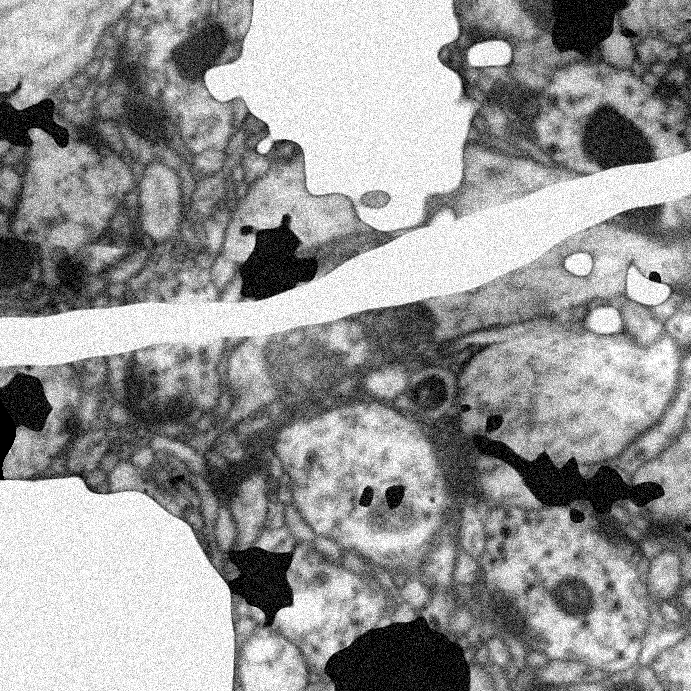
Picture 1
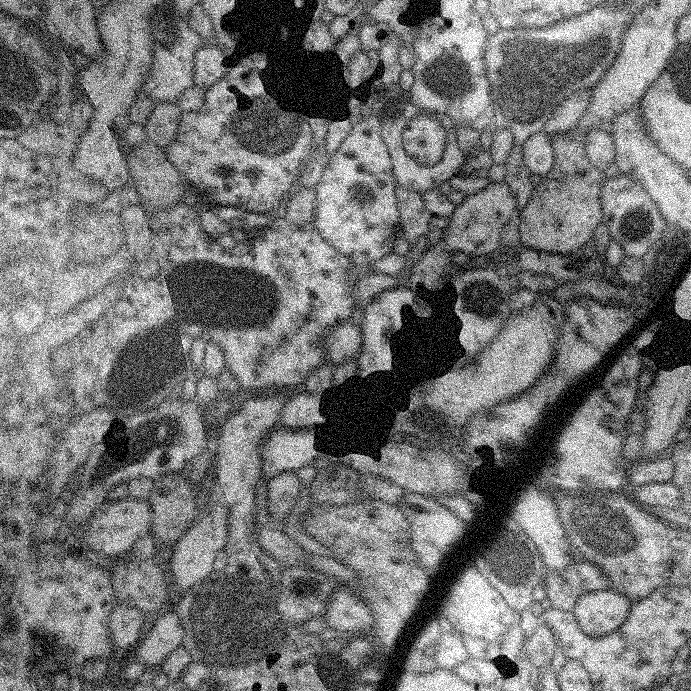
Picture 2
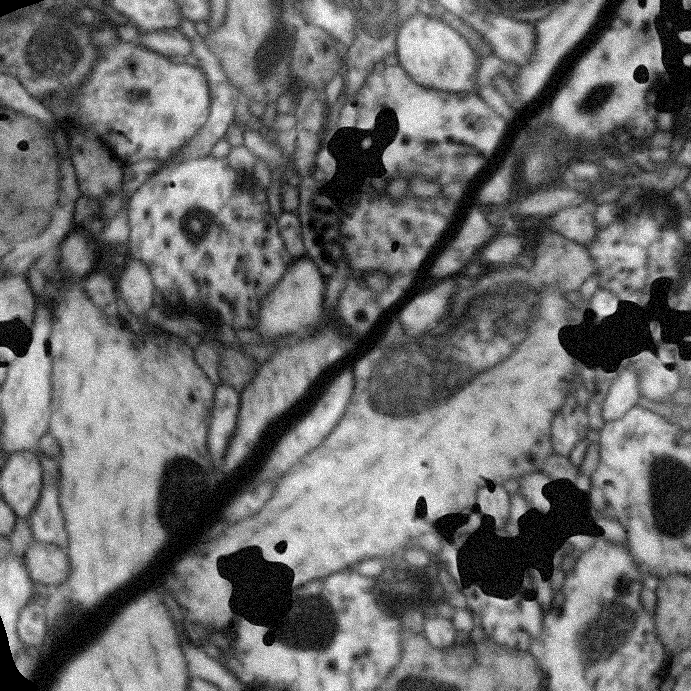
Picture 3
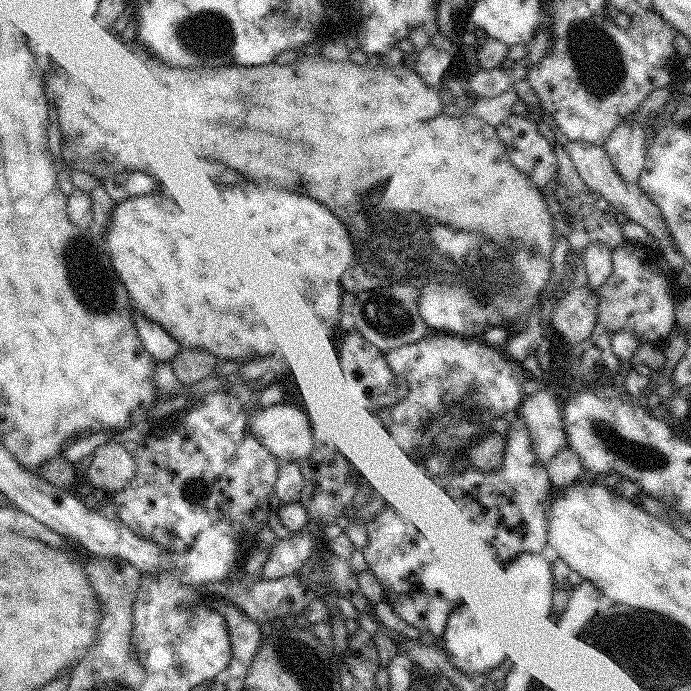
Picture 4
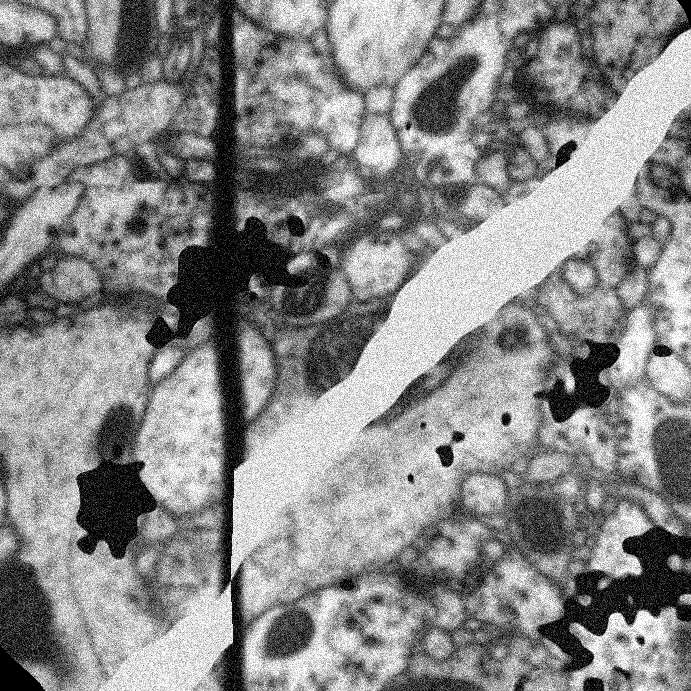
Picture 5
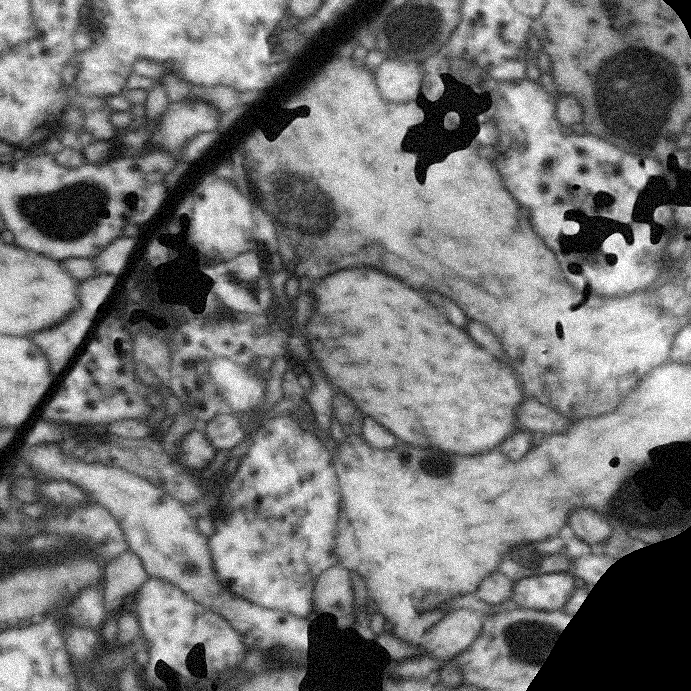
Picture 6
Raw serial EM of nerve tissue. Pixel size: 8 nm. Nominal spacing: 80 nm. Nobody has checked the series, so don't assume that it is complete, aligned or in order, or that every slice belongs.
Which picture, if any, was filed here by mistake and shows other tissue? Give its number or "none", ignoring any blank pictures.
2

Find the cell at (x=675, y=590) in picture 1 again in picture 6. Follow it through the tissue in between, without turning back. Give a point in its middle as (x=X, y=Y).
(x=334, y=592)

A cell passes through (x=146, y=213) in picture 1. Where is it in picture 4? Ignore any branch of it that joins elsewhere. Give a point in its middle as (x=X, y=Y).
(x=624, y=147)

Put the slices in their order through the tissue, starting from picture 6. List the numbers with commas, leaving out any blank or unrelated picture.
6, 5, 4, 3, 1

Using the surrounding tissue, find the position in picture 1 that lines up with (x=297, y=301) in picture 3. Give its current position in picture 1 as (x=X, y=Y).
(x=497, y=480)

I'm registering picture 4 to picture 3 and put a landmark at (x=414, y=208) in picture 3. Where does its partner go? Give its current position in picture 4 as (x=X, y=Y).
(x=446, y=456)

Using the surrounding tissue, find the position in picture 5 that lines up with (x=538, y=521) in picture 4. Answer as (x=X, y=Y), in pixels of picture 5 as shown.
(x=333, y=51)

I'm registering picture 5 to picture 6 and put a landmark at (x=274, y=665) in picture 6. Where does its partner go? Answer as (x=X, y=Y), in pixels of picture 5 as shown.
(x=23, y=195)

